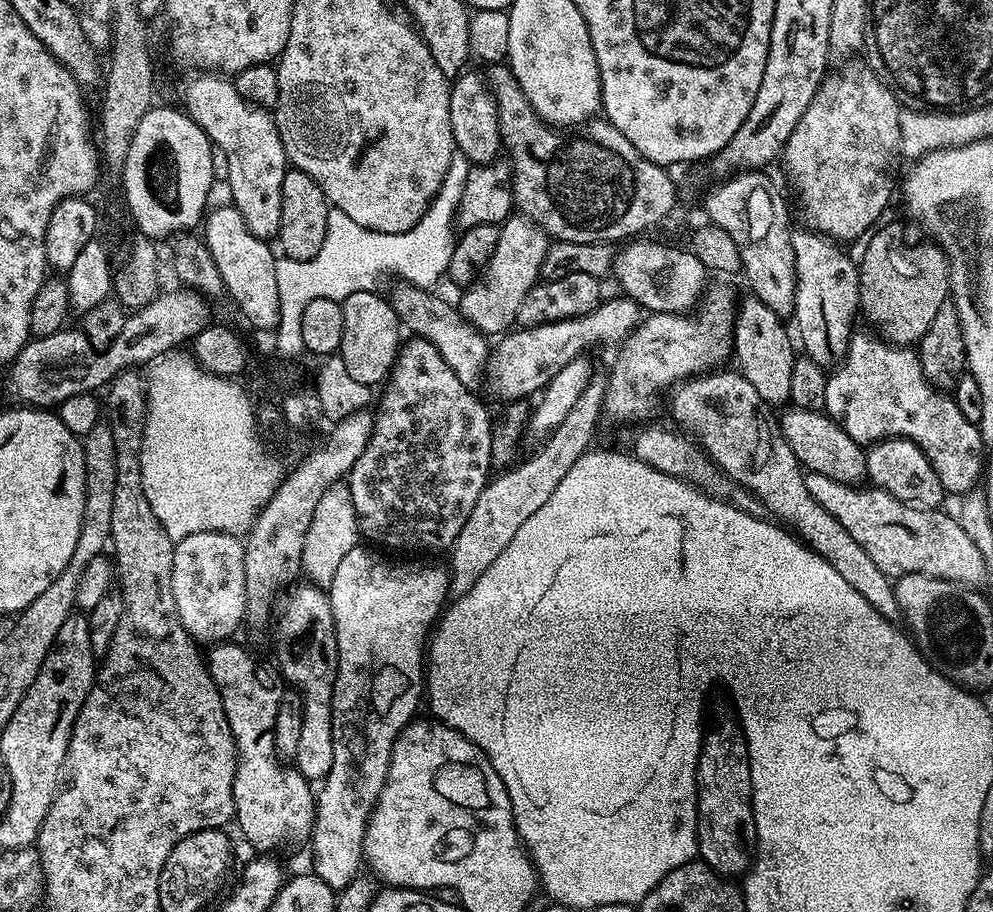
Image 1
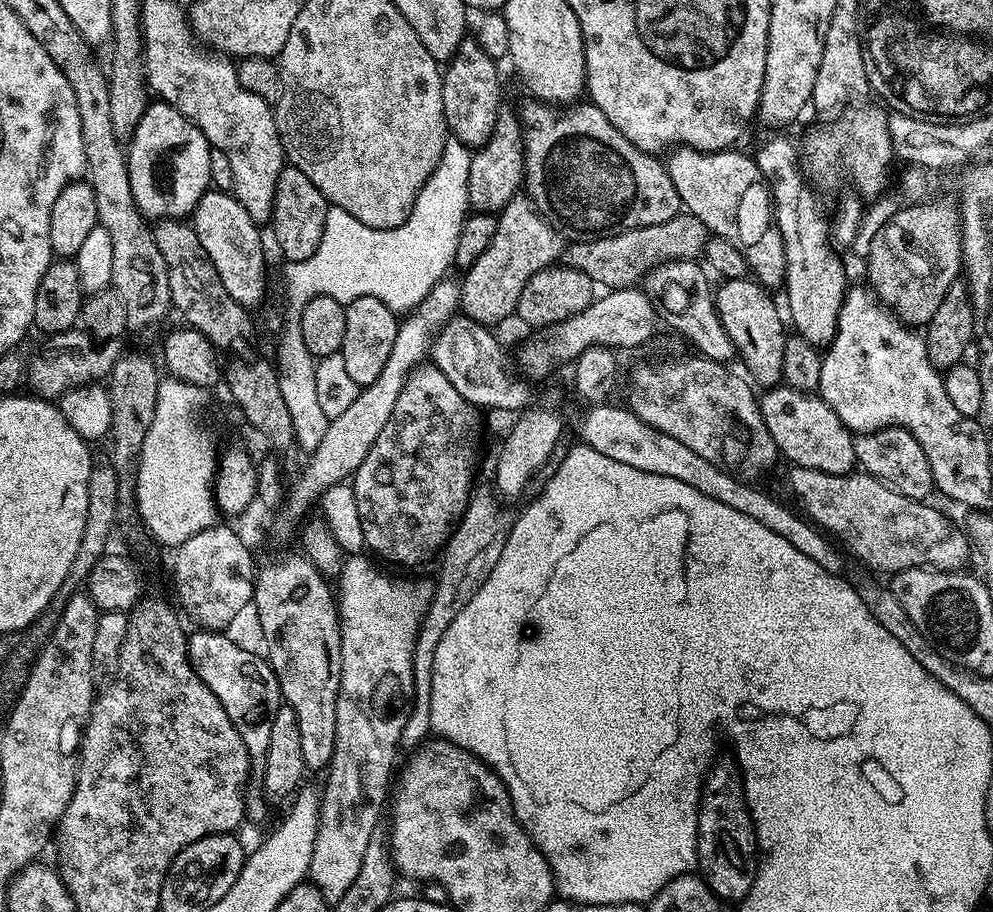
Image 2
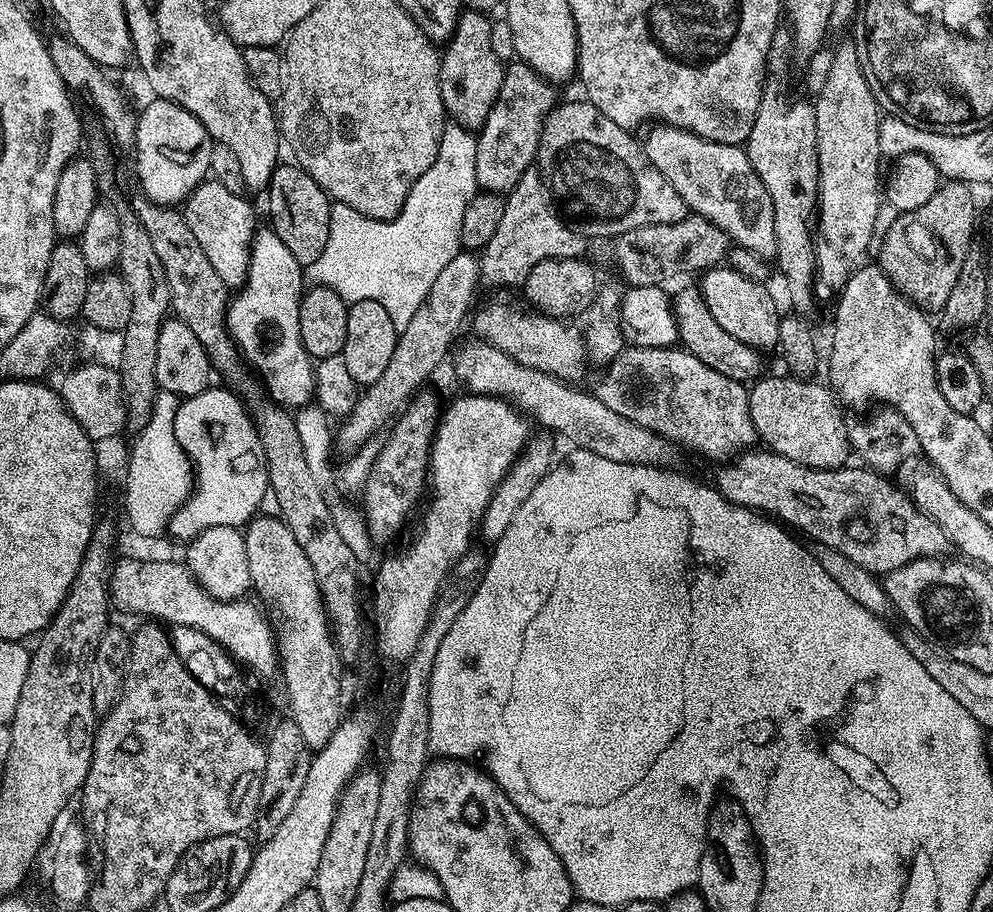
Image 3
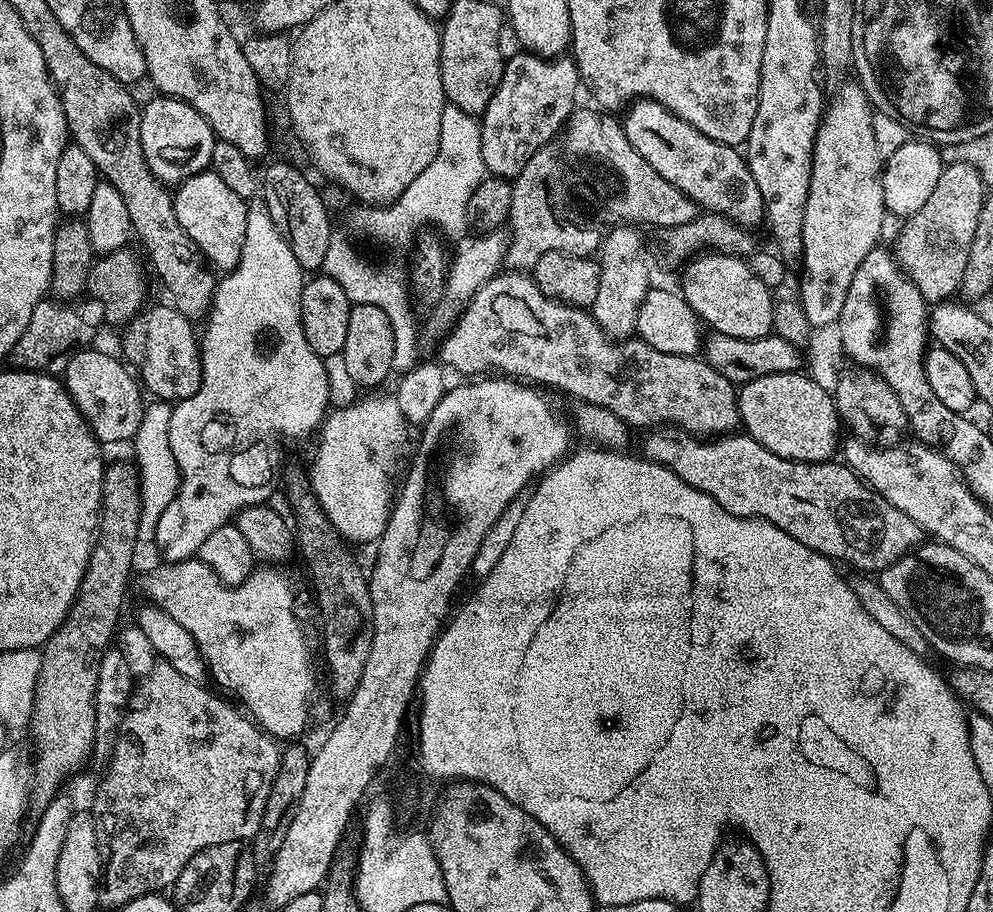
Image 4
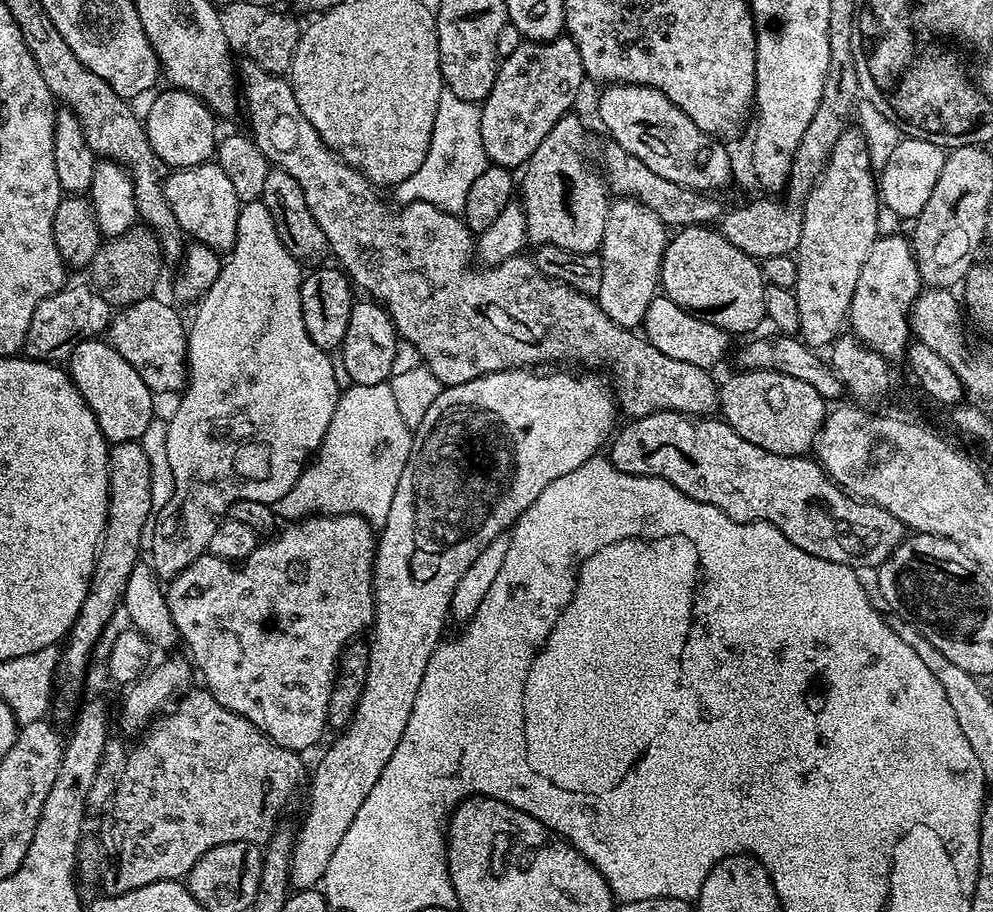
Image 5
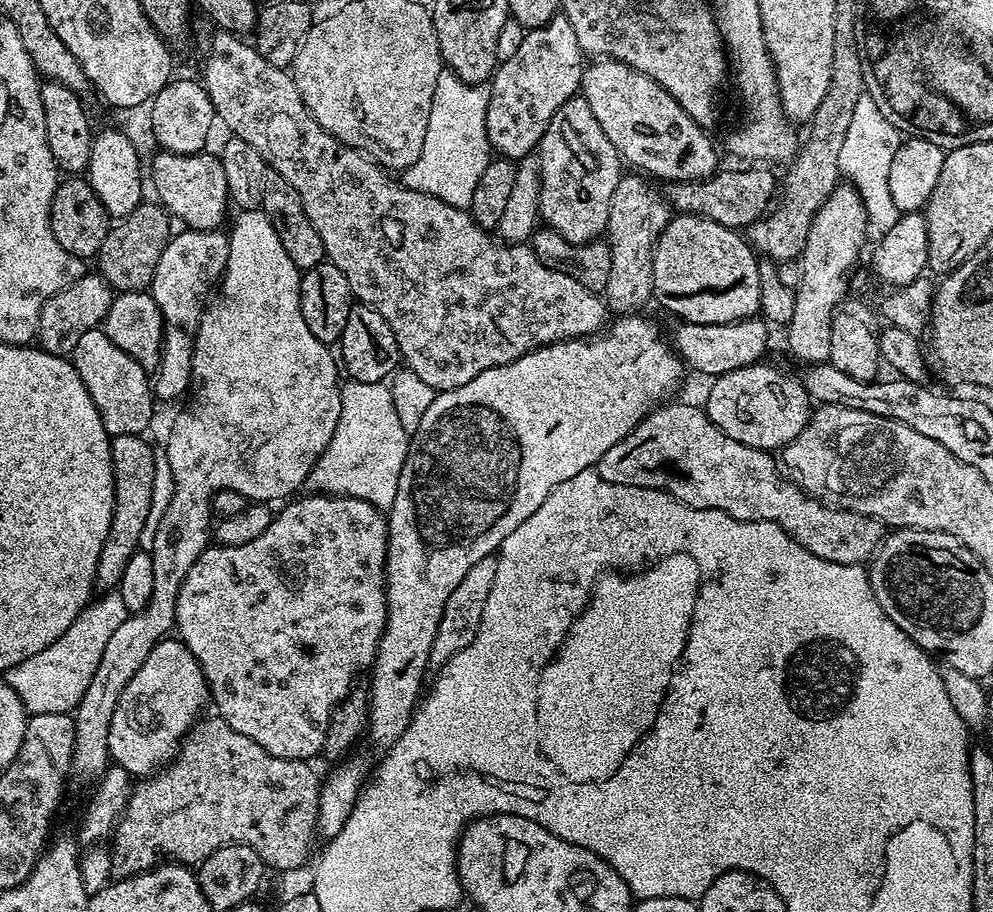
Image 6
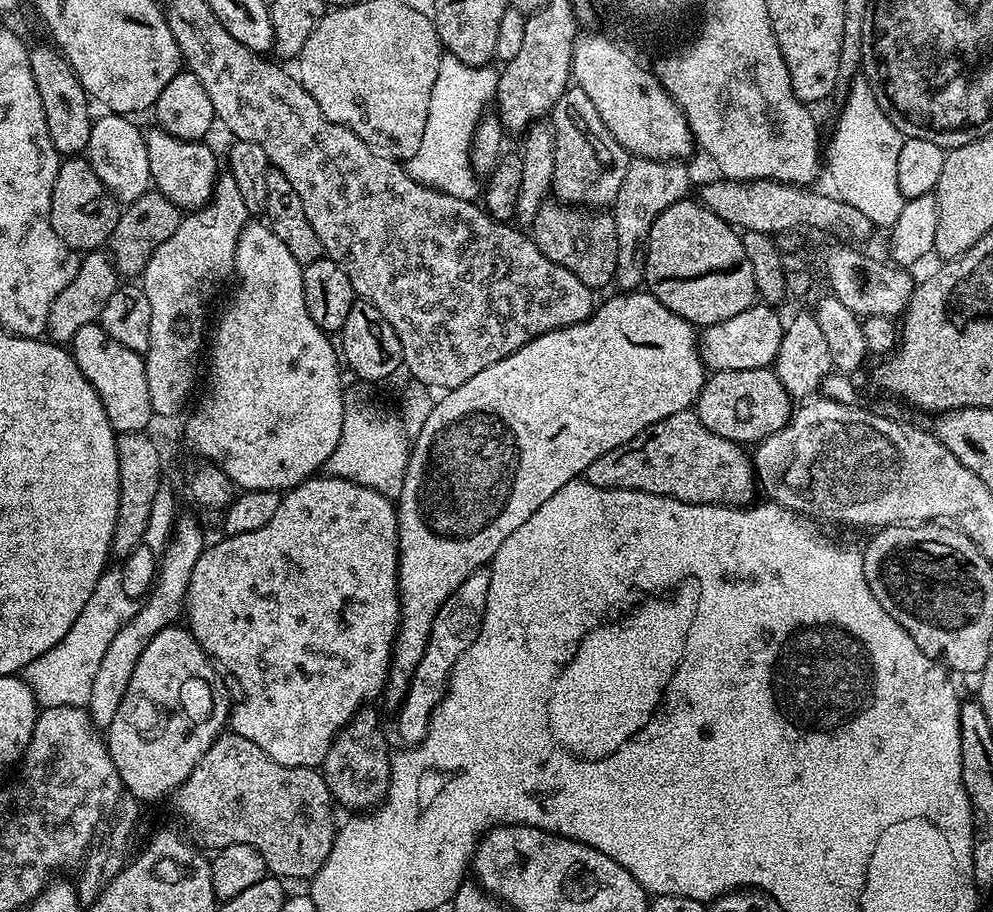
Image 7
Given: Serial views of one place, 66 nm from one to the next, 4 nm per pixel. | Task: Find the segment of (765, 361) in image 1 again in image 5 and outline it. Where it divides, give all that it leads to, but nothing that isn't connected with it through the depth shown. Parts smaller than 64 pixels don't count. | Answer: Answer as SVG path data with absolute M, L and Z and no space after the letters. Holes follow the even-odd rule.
M715 227L681 228L664 248L664 261L660 267L663 295L726 333L755 333L755 328L765 323L765 287L761 265L752 257L742 254L738 246L726 242L724 235Z

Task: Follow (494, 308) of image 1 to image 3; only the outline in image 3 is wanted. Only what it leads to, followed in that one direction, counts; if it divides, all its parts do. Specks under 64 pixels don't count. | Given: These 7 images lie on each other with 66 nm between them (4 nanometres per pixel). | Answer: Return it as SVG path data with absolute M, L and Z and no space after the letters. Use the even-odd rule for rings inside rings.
M535 167L527 168L518 178L518 182L512 187L511 192L507 193L502 210L502 222L498 222L498 230L494 238L490 238L488 245L479 253L480 279L486 285L493 284L496 288L508 288L511 284L516 286L523 285L524 279L538 266L538 262L543 260L557 260L558 258L570 258L575 260L583 257L585 237L579 232L575 232L567 223L560 221L560 216L548 205L550 193L544 179L541 178L539 171Z

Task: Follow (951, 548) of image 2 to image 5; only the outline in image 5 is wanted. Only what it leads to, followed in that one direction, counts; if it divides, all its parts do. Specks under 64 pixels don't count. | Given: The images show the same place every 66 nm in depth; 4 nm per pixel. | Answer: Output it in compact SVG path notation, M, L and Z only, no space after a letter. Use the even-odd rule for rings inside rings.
M655 412L637 416L629 424L632 425L625 432L615 433L610 444L610 459L615 468L639 476L662 478L670 482L670 486L682 490L682 494L720 508L730 519L743 524L765 520L767 524L782 530L782 534L786 534L786 538L794 542L798 550L806 550L806 554L844 564L847 568L876 570L906 539L904 524L894 518L890 510L882 510L882 506L849 496L828 477L828 473L815 459L807 455L770 454L770 450L762 450L762 446L746 442L746 438L739 436L723 419L693 419L691 416L683 416L680 412Z

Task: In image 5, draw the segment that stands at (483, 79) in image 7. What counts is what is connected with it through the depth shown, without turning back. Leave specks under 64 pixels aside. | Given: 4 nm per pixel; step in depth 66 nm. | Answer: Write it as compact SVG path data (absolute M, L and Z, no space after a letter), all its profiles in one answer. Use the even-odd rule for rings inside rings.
M445 91L438 98L438 114L434 114L434 130L430 134L430 150L422 166L410 174L401 184L395 185L397 205L414 202L430 202L443 212L463 213L466 193L471 184L490 167L486 150L482 146L482 126L480 125L480 104L471 104L458 94Z

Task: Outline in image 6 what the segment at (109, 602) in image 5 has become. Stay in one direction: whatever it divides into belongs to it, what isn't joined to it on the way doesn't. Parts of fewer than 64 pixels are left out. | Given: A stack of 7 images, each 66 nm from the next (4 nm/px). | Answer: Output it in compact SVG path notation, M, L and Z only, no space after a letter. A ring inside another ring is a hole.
M134 434L111 437L116 505L96 567L95 587L100 590L112 590L119 585L122 570L126 570L126 562L130 562L130 558L140 548L142 530L150 518L150 506L154 498L154 462L157 453L152 452L151 446L144 439L143 435Z

